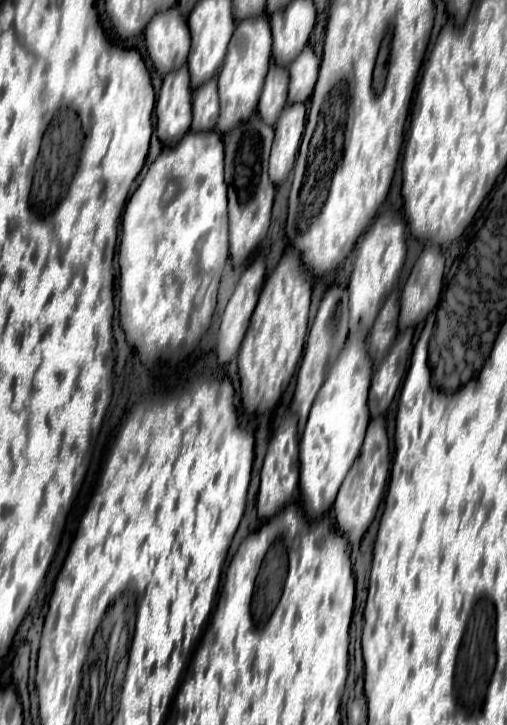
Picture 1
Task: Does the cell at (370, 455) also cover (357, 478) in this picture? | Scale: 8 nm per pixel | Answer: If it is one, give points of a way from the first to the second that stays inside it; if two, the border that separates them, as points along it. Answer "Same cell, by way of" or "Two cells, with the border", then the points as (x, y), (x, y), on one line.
Same cell, by way of (361, 466)

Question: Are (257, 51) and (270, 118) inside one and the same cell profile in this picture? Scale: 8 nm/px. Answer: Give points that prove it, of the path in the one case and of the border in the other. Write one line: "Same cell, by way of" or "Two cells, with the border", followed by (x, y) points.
Two cells, with the border (258, 113), (258, 103), (261, 99), (262, 87), (264, 87), (265, 85), (266, 75), (269, 73), (270, 63), (272, 61)

